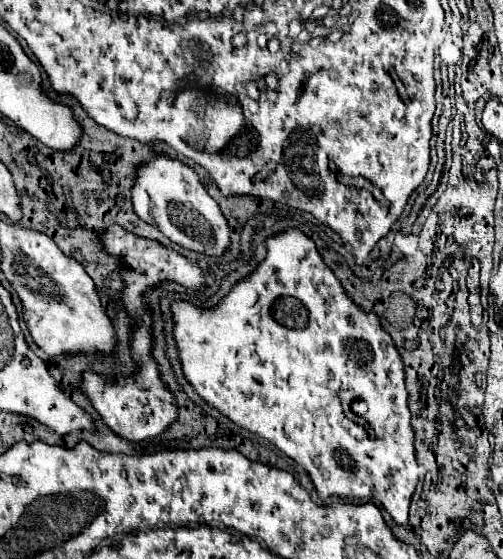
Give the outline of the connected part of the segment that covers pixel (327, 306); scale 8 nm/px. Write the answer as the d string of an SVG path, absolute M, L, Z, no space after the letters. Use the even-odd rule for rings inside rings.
M285 229L277 235L271 235L265 239L267 245L267 255L265 259L257 265L257 269L253 273L249 273L247 277L239 279L235 283L235 287L231 289L231 293L227 293L219 305L215 305L213 309L209 307L197 307L191 301L173 301L171 303L171 317L173 317L173 337L177 343L177 357L181 361L183 367L183 375L185 379L193 385L193 389L201 395L201 399L211 405L213 409L217 409L219 413L223 413L225 417L229 417L235 425L261 435L263 439L271 441L277 449L281 449L287 457L291 457L297 465L301 465L315 489L317 495L321 499L327 497L343 497L343 495L355 495L361 499L373 499L377 503L381 503L387 513L393 517L393 521L405 525L407 523L407 513L409 513L409 503L411 503L411 495L417 487L419 481L419 465L415 455L415 433L411 427L411 411L407 407L409 403L409 393L405 389L405 363L391 339L391 335L383 329L379 317L375 313L365 313L343 289L343 285L339 283L339 279L335 277L335 273L325 265L321 253L317 251L313 239L309 239L305 233L301 233L299 229ZM341 395L349 395L351 401L363 401L367 405L367 413L363 415L367 427L361 425L361 417L353 415L347 411L347 405L351 405L351 401L343 401Z

